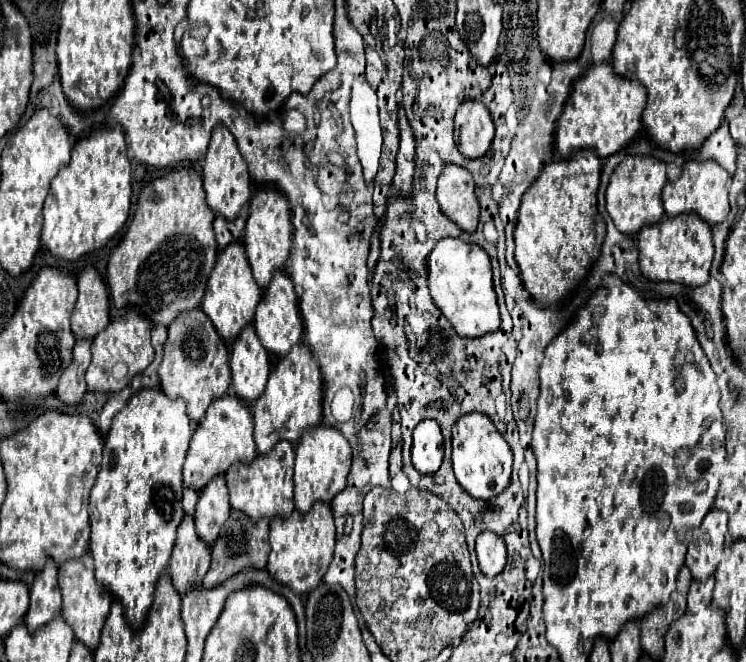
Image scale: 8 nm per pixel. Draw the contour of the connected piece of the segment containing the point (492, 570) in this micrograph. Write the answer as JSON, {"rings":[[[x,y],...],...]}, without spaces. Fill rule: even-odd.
{"rings":[[[481,532],[477,536],[475,552],[485,576],[497,576],[507,562],[505,540],[495,532]]]}

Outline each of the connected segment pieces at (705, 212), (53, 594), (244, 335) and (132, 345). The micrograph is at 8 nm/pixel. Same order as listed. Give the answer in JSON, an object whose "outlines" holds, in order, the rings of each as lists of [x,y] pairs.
{"outlines":[[[[713,160],[705,162],[687,162],[683,166],[683,174],[675,182],[667,182],[663,188],[663,208],[667,216],[677,216],[683,212],[693,212],[703,218],[707,224],[719,224],[729,214],[729,174]]],[[[47,560],[45,568],[35,574],[31,588],[31,606],[25,616],[29,632],[39,630],[61,612],[61,592],[57,584],[57,564]]],[[[249,324],[233,342],[231,380],[235,394],[245,402],[255,402],[265,392],[269,372],[269,352],[257,340],[257,334]]],[[[127,314],[121,320],[113,320],[107,330],[99,332],[93,338],[91,344],[91,352],[93,352],[93,360],[91,366],[87,370],[87,390],[91,392],[119,392],[125,388],[125,384],[129,384],[133,380],[135,374],[141,374],[155,356],[155,350],[151,346],[151,328],[149,322],[137,314]]]]}

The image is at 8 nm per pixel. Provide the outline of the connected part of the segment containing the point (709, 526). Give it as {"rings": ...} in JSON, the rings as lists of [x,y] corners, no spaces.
{"rings":[[[709,512],[701,526],[695,530],[689,550],[687,550],[687,568],[691,570],[693,580],[705,580],[715,574],[725,548],[727,534],[727,516],[725,512]]]}

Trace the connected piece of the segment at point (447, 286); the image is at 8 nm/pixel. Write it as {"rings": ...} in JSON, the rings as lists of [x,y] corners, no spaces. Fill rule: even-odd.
{"rings":[[[443,238],[429,254],[429,290],[433,302],[451,320],[463,338],[479,338],[499,328],[499,306],[493,290],[491,260],[475,242],[463,238]]]}

